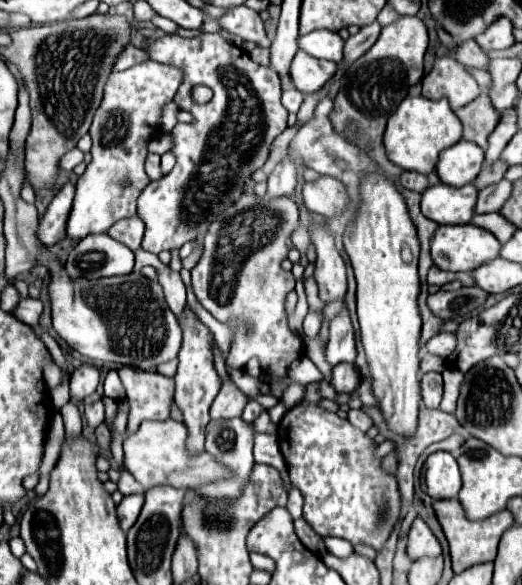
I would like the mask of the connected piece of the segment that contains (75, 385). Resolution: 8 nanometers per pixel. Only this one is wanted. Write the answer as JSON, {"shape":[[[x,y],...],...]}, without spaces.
{"shape":[[[80,365],[70,375],[70,395],[72,399],[84,399],[92,395],[98,387],[98,369],[94,365]]]}

